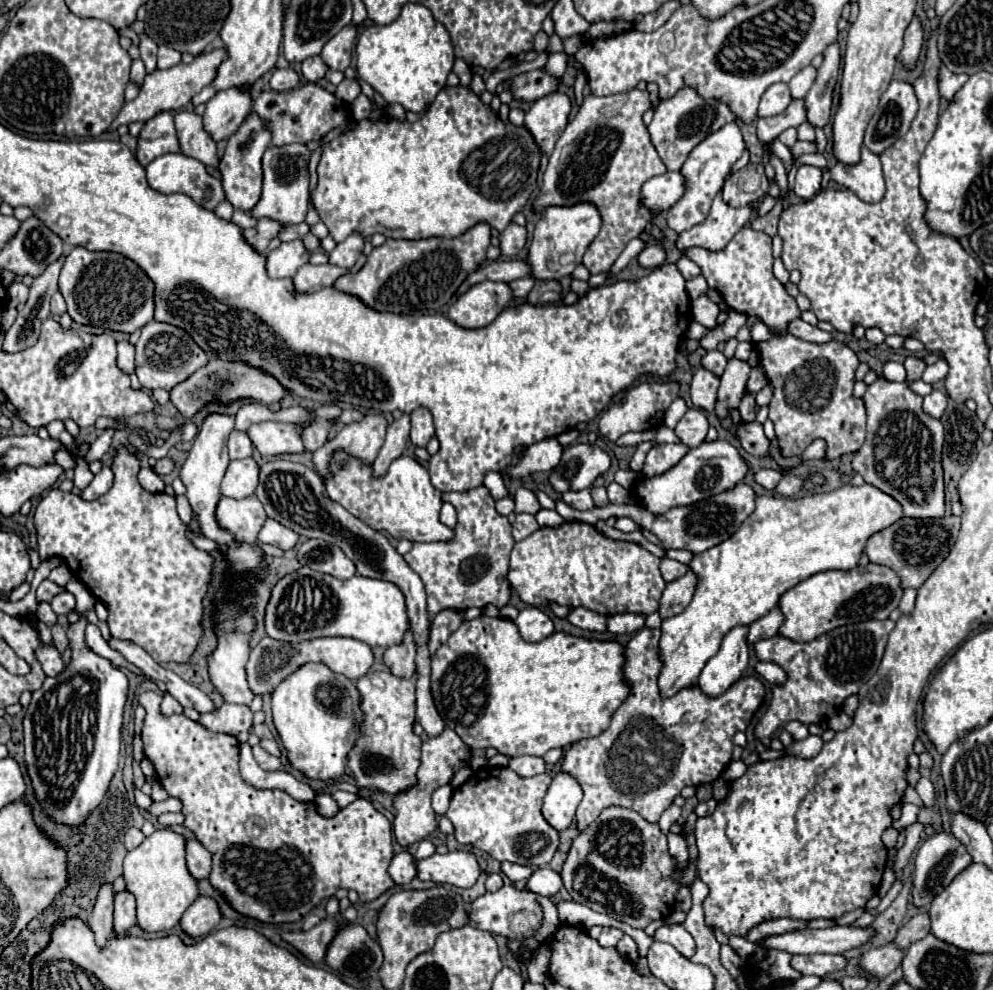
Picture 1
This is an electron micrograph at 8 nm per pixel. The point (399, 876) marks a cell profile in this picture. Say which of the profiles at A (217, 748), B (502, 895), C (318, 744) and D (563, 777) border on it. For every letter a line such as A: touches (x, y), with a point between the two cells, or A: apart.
A: touches (388, 872)
B: apart
C: apart
D: apart

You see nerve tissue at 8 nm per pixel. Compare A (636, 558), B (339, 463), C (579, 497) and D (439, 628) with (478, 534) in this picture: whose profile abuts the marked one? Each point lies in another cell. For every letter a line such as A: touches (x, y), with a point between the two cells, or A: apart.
A: touches (508, 568)
B: touches (437, 541)
C: apart
D: touches (446, 608)

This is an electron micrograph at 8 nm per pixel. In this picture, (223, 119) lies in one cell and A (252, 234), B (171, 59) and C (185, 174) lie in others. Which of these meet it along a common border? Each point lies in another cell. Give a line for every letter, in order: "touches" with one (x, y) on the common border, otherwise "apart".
A: apart
B: apart
C: apart

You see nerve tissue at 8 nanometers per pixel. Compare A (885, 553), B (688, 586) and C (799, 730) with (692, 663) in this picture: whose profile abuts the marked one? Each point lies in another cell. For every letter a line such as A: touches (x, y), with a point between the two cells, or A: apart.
A: touches (880, 530)
B: touches (692, 595)
C: apart

